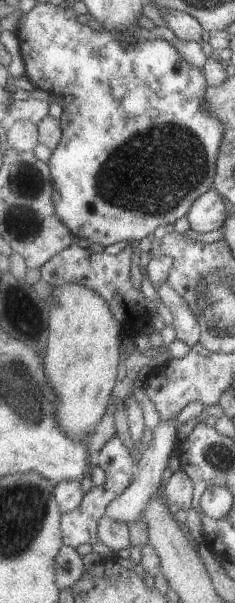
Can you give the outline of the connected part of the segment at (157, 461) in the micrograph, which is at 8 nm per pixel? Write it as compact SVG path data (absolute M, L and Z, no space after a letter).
M173 417L171 420L166 421L161 418L156 426L151 430L153 432L153 438L148 447L143 448L143 454L141 460L138 462L138 472L135 474L136 479L133 484L127 488L127 490L118 498L115 499L107 507L105 515L119 519L121 522L130 523L133 521L139 521L142 512L148 505L150 498L159 490L163 484L163 472L167 470L167 462L171 460L171 457L175 454L175 451L179 448L179 441L177 438L177 417Z

